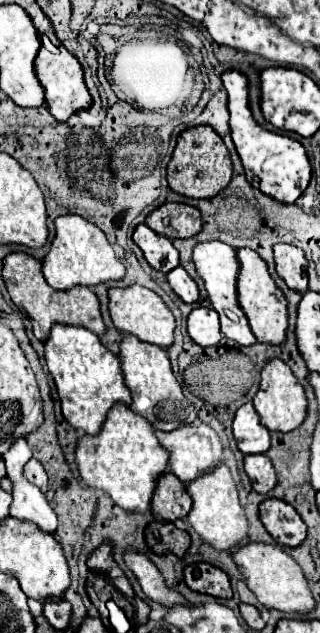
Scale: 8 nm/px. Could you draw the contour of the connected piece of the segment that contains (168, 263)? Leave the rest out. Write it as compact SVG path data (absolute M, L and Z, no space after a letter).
M146 224L136 226L134 242L144 252L144 258L154 270L160 270L166 274L178 266L178 250L172 246L170 238L156 234Z

